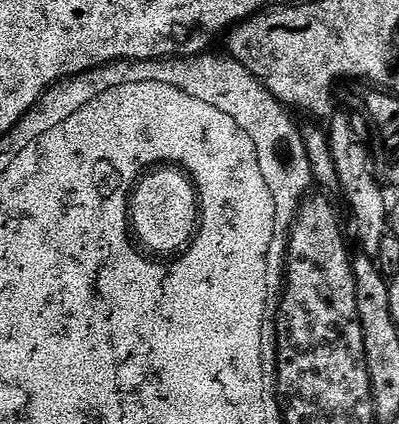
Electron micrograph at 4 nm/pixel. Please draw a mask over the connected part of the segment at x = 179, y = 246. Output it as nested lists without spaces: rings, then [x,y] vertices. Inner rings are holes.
[[[152,160],[135,168],[135,176],[123,188],[123,236],[127,236],[127,256],[151,260],[159,268],[179,264],[179,258],[187,260],[191,256],[191,248],[203,236],[203,219],[197,215],[195,185],[185,182],[182,168],[157,166]]]

